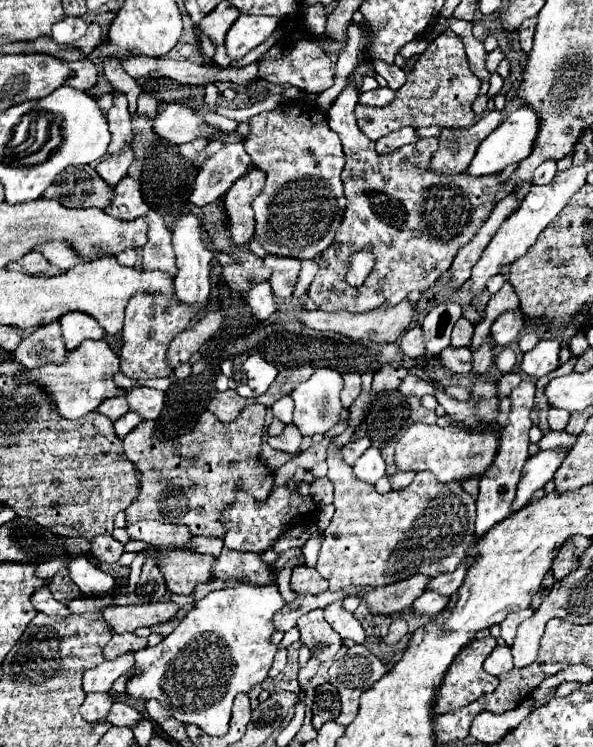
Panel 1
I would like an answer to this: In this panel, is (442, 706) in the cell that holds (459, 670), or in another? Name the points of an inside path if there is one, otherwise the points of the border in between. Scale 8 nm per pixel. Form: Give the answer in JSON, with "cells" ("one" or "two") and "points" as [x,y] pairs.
{"cells":"one","points":[[459,686]]}

